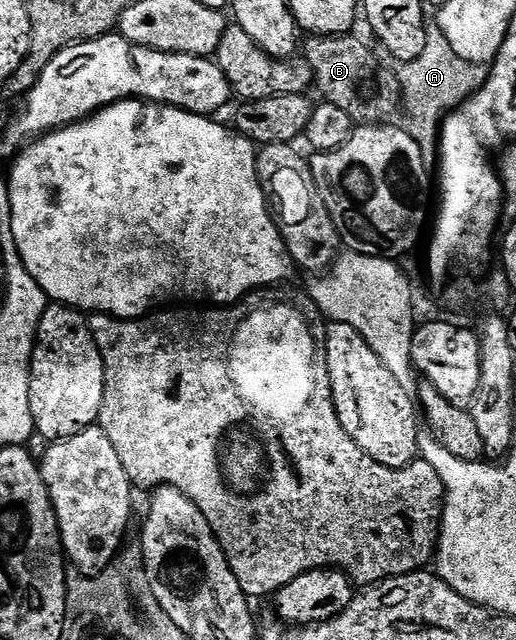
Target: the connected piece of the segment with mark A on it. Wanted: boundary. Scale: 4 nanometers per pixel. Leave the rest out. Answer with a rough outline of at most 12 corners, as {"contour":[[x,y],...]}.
{"contour":[[438,25],[398,69],[401,110],[424,163],[444,118],[483,87],[488,67],[461,60]]}

